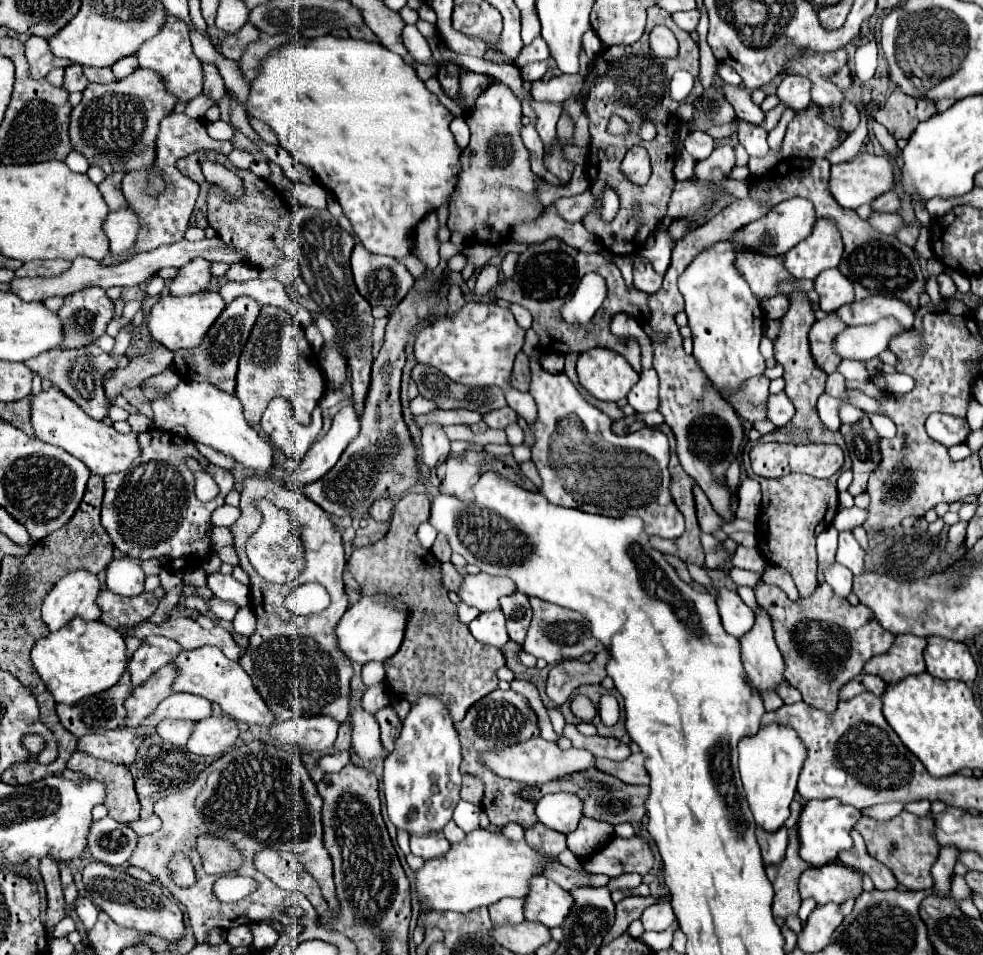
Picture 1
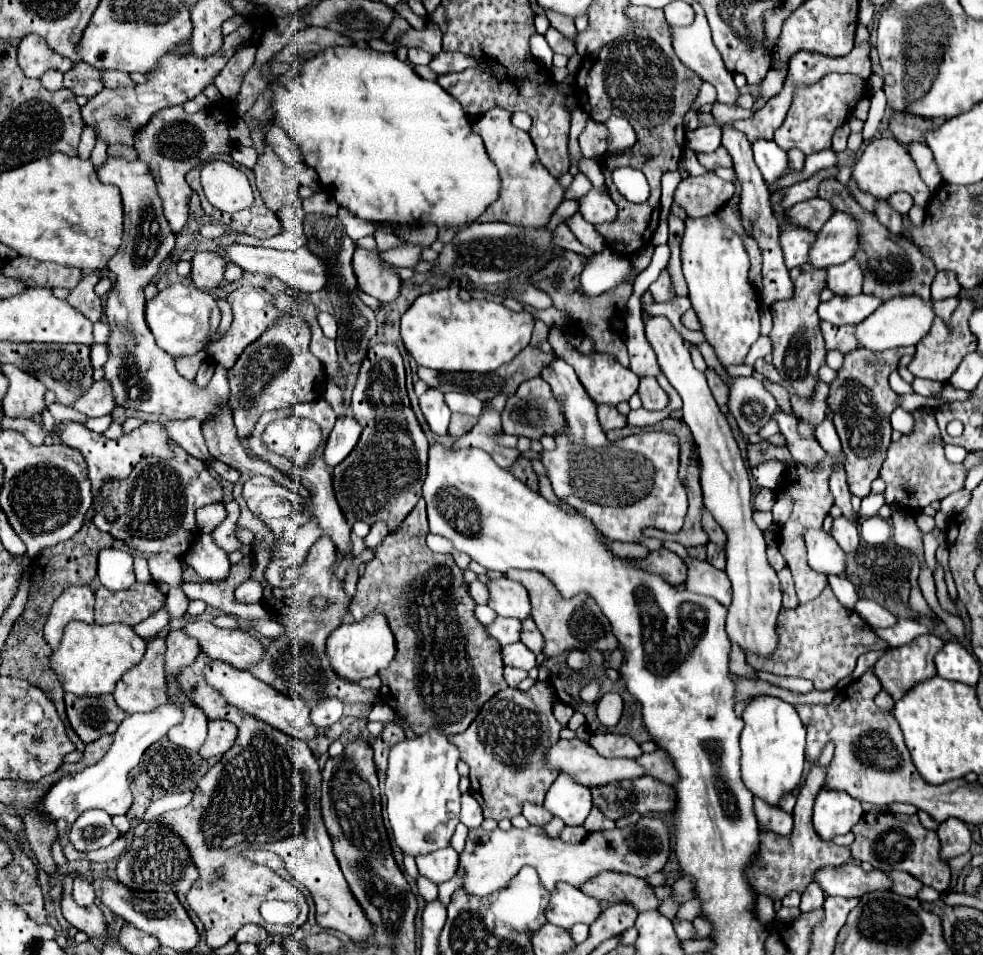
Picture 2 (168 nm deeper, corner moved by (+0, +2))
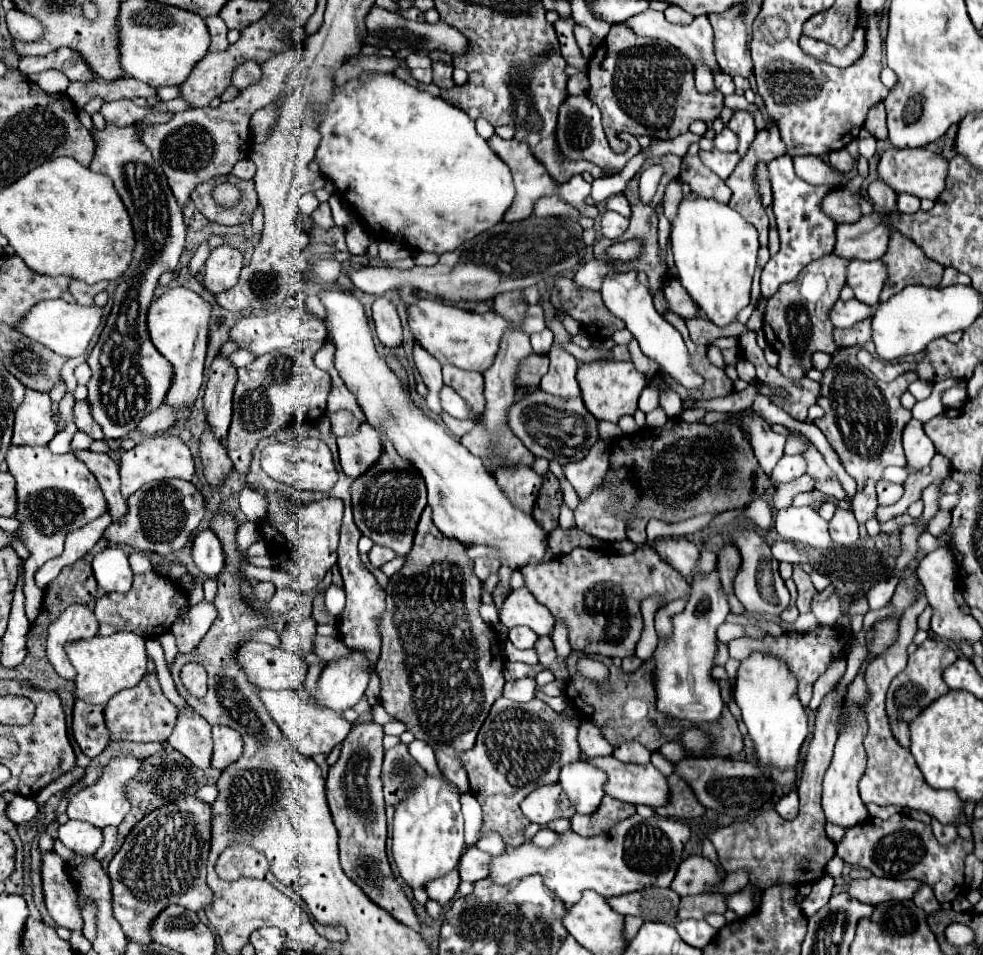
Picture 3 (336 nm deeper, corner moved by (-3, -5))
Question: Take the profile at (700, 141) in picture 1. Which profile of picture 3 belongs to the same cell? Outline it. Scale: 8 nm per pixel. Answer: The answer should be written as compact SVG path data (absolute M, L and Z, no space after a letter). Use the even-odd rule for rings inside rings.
M725 127L721 133L715 135L713 143L715 143L717 151L735 151L737 149L737 135Z

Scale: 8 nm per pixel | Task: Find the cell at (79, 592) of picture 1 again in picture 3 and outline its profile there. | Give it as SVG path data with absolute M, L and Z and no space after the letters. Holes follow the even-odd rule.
M69 605L61 613L61 617L49 625L47 657L61 677L69 681L75 679L75 669L69 663L63 645L67 641L87 639L95 635L97 635L97 617L87 605Z

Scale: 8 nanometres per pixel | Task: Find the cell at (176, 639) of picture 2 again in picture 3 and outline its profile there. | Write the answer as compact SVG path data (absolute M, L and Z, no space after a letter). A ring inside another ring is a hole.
M201 601L199 605L189 609L185 619L175 621L171 625L171 631L175 635L179 651L181 653L191 653L199 645L199 641L205 637L205 633L209 631L215 617L217 617L215 605L209 603L209 601Z

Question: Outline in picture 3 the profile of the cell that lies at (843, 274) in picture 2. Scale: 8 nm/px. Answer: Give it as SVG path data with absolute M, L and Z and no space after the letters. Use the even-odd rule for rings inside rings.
M851 261L847 267L847 285L853 289L855 299L877 307L879 305L879 293L885 285L887 269L885 265L877 261Z

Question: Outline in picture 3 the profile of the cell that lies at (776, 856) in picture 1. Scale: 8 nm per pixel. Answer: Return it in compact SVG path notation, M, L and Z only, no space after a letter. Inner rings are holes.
M793 789L789 795L781 797L779 803L775 805L775 811L783 817L783 819L795 819L797 817L797 811L799 811L799 797L797 797L797 791Z

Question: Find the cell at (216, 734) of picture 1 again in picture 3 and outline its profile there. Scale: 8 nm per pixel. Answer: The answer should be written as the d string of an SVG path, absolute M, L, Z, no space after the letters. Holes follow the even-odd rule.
M215 725L213 743L215 743L215 749L213 749L213 757L211 757L211 767L225 769L227 765L231 765L233 761L237 761L241 757L243 739L235 729Z

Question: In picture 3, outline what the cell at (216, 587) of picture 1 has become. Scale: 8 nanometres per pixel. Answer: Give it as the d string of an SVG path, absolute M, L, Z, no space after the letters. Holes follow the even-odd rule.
M211 529L201 531L193 541L193 561L201 575L215 579L225 565L225 553L221 547L221 541Z

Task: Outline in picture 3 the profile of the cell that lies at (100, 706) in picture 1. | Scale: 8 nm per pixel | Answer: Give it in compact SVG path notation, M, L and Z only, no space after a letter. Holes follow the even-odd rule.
M77 699L73 707L73 735L87 757L97 757L111 741L111 733L107 733L107 723L103 721L103 707Z

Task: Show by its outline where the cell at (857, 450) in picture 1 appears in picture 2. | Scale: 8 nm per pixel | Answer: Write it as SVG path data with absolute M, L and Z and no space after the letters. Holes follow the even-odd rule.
M914 346L894 348L886 352L856 348L844 354L844 366L838 370L838 376L830 384L828 408L834 412L834 426L846 454L848 488L858 498L866 498L870 494L870 484L878 478L880 466L890 446L890 414L894 408L898 408L898 394L890 388L888 376L896 370L898 360L904 354L914 354Z

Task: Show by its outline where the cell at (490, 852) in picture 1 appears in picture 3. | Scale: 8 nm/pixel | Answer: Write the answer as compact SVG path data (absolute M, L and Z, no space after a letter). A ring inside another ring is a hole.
M633 815L625 821L619 821L609 833L597 837L579 837L573 831L563 833L561 843L545 849L533 843L523 843L519 847L507 845L503 855L491 857L489 877L497 885L507 885L513 879L523 879L527 875L539 873L545 881L545 887L553 891L567 907L575 905L581 899L585 889L593 889L603 897L623 895L631 891L641 891L645 887L669 887L677 867L681 863L681 853L689 841L691 831L683 821L673 819L643 819ZM625 839L627 839L627 861L625 861Z

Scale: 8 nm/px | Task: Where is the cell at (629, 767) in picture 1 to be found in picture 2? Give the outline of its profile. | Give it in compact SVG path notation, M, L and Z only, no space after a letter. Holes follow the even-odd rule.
M656 750L652 754L642 754L638 758L638 762L646 768L648 776L654 776L658 778L660 782L666 782L666 784L672 784L672 782L678 782L678 774L676 774L676 768L672 766L672 760L668 758L668 754L664 750Z

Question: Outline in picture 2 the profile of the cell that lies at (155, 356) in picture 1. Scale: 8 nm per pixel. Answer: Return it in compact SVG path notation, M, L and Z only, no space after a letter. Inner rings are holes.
M104 380L94 382L74 404L74 410L86 414L88 418L98 418L104 414L110 414L114 410L114 402L112 402L112 392L108 390L108 386L104 386Z

